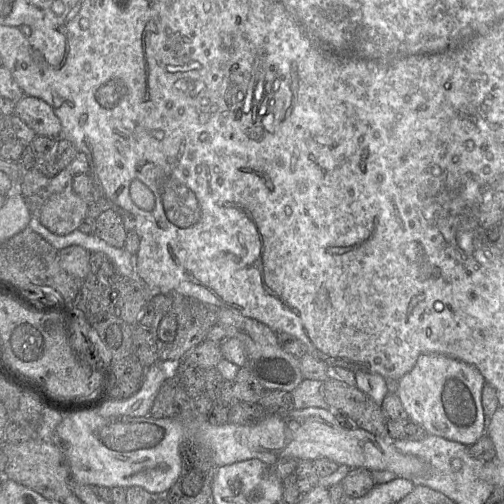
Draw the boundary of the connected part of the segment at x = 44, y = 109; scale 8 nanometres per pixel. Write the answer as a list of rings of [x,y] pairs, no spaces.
[[[24,95],[15,104],[15,115],[21,118],[37,136],[60,138],[62,125],[52,107],[45,101]]]

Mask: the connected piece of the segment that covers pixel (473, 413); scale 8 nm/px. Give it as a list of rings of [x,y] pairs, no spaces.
[[[422,354],[413,369],[398,380],[398,396],[408,418],[421,425],[429,435],[471,446],[486,435],[482,406],[482,390],[485,384],[483,375],[473,365],[442,354]]]

